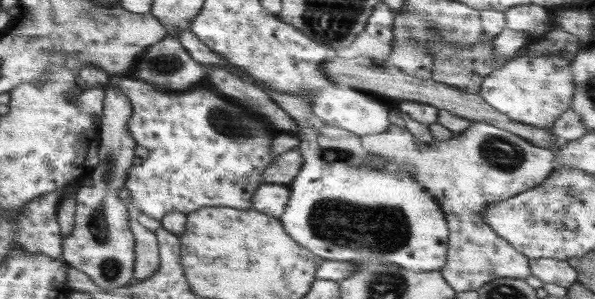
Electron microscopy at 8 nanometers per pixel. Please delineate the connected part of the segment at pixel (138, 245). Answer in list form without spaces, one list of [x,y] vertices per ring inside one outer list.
[[[131,215],[129,228],[135,238],[134,274],[130,283],[149,279],[159,269],[159,244],[155,232],[142,227]]]

